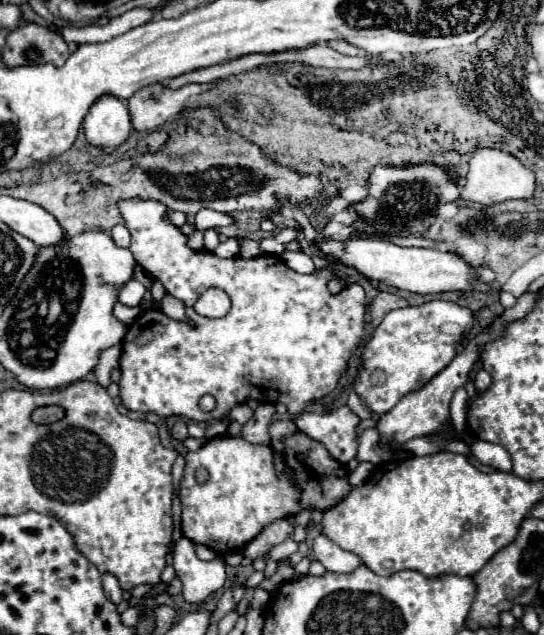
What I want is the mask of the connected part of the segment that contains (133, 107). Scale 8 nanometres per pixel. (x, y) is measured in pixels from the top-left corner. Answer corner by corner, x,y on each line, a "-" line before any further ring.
217,81
211,83
193,83
181,89
167,89
163,83
153,83
143,87
129,99
129,113
135,131
153,131
163,123
171,121
173,115
179,115
185,107
189,97
205,93
217,87

